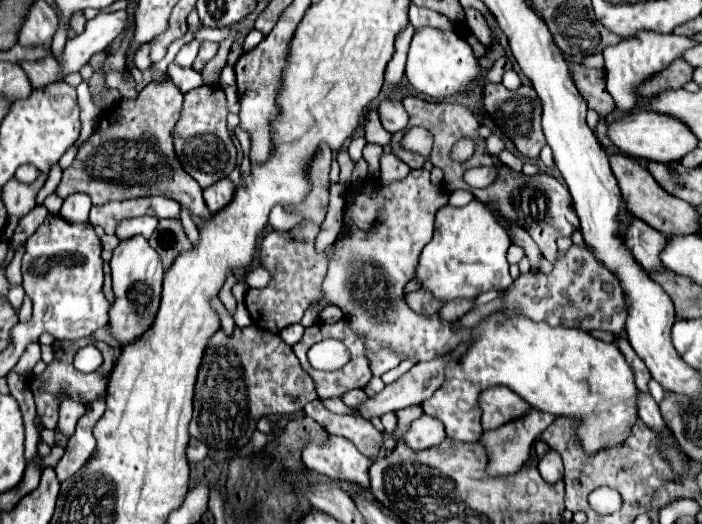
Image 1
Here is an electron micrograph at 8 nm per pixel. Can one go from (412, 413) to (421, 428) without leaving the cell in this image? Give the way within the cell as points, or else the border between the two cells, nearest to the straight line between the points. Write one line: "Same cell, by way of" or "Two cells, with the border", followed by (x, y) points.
Two cells, with the border (397, 438), (404, 433), (406, 427), (413, 420), (417, 420), (417, 418), (424, 415)

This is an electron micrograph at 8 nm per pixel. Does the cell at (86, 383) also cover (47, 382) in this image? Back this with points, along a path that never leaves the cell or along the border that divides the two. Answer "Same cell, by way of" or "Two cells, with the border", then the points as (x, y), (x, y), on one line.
Same cell, by way of (75, 381)

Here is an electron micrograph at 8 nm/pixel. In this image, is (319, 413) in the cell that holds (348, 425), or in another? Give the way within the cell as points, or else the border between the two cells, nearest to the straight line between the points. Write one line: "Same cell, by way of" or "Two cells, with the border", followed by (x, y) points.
Same cell, by way of (334, 418)

